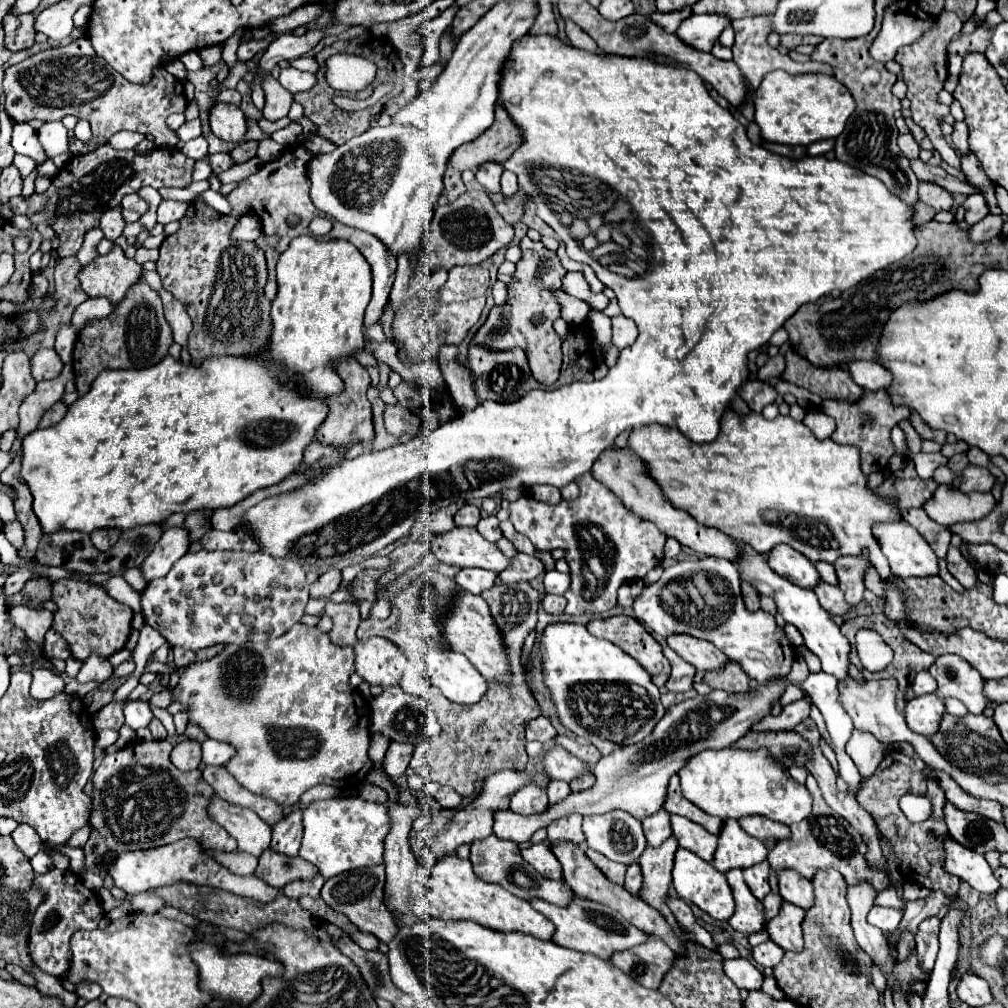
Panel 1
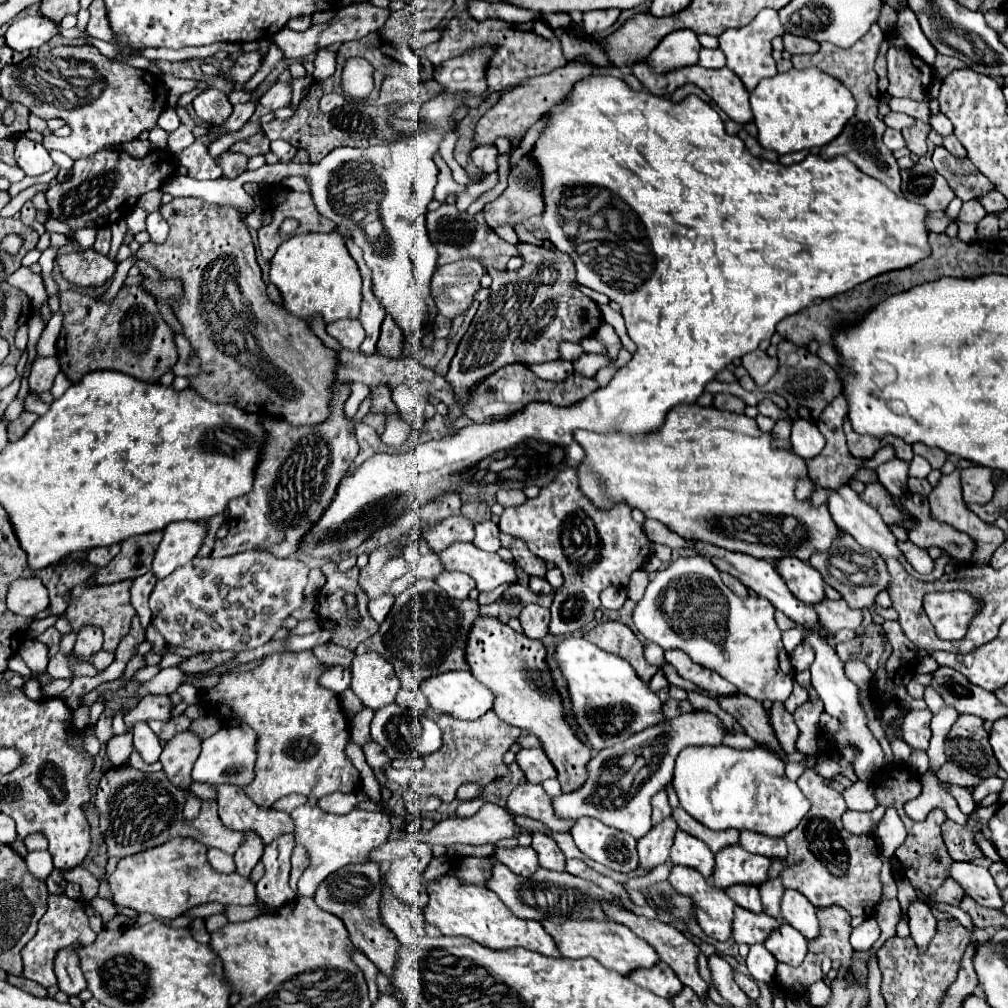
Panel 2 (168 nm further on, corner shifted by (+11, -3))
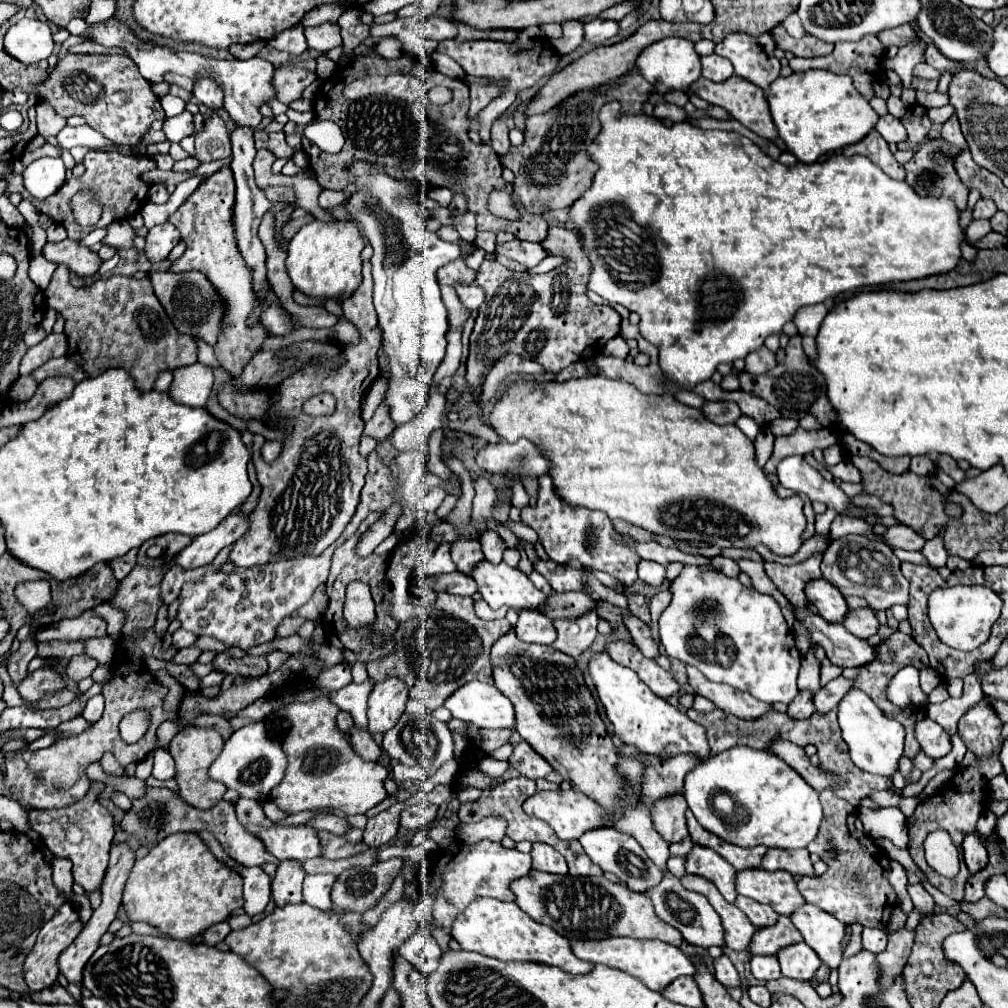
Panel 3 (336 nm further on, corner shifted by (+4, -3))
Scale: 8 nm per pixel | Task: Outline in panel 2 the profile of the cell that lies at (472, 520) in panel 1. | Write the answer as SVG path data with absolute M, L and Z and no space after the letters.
M463 514L445 518L443 522L427 530L427 542L435 552L453 542L469 542L469 540L473 542L473 522Z

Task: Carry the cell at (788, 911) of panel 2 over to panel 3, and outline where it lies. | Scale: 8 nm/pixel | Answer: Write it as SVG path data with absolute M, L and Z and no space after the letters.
M806 904L796 914L792 914L792 922L800 930L804 942L818 954L822 964L826 964L830 970L836 970L844 952L842 944L846 926L832 918L832 914L826 914L812 904Z

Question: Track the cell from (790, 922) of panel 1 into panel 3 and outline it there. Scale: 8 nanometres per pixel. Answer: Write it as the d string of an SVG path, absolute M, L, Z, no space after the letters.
M806 942L788 946L788 950L780 950L776 958L780 962L782 976L792 980L810 982L820 968L820 958L816 958L816 952Z

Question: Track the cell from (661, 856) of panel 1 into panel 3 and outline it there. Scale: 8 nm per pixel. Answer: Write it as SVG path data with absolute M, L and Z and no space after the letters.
M680 792L652 804L654 828L660 832L660 836L666 842L680 842L682 838L688 836L686 818L684 818L686 808L688 806L684 806L684 796Z

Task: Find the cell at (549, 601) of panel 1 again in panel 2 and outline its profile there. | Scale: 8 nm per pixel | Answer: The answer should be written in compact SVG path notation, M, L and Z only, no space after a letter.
M537 604L525 606L519 614L519 622L525 630L525 636L529 636L533 640L541 640L547 634L549 620L551 620L549 608L543 608L543 606L537 606Z

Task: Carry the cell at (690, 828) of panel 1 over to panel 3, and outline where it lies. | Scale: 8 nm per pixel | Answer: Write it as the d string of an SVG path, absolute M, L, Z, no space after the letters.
M694 846L686 858L688 874L696 874L710 880L720 890L720 894L734 904L738 896L734 866L728 866L728 862L720 858L720 854L712 854L712 850L704 850L702 846Z

